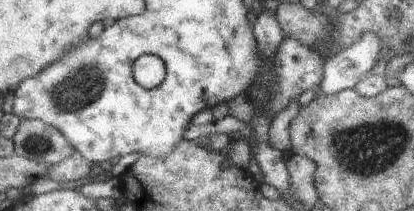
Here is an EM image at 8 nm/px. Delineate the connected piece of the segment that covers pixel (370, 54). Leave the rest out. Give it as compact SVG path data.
M367 32L358 42L331 56L324 62L321 94L333 95L344 89L353 89L376 65L381 44L377 34Z

